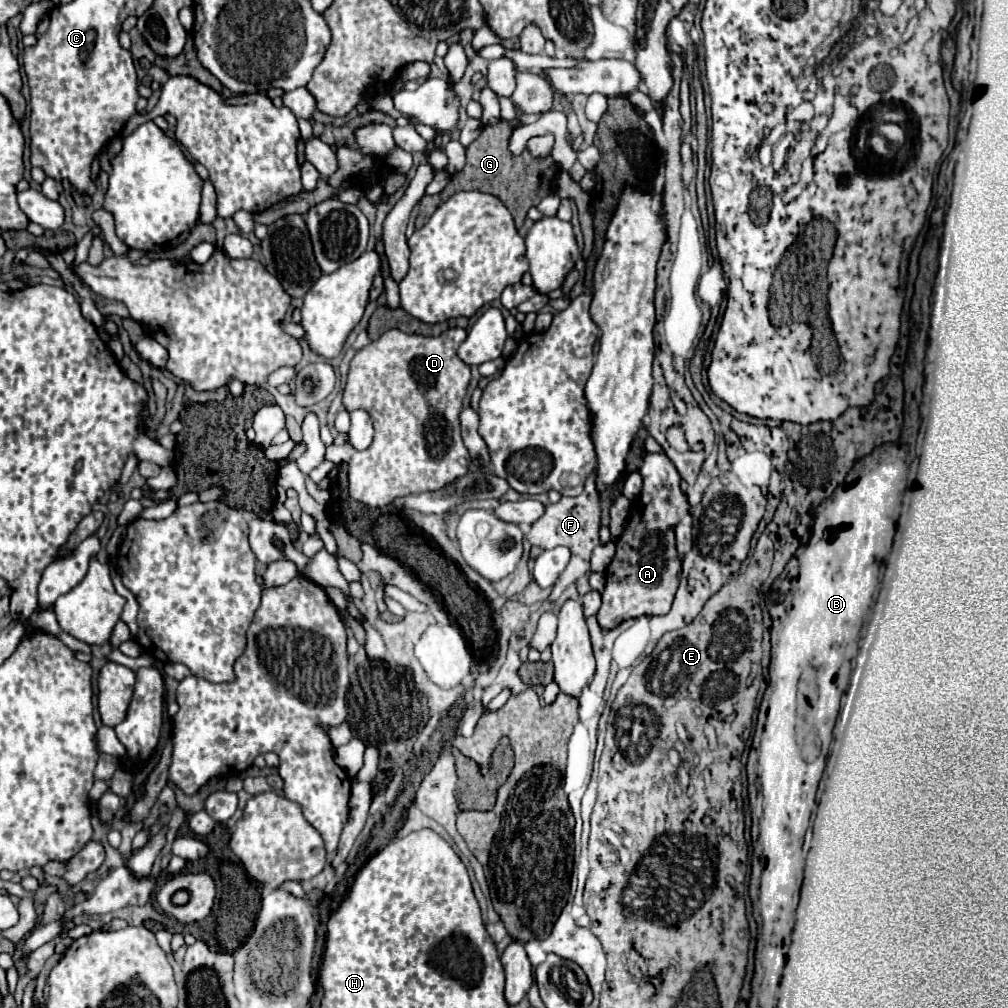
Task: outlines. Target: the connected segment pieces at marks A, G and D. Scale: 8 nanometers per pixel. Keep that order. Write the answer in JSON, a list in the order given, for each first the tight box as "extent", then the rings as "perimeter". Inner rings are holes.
[{"extent":[596,454,688,628],"perimeter":[[[646,454],[640,474],[644,478],[638,500],[640,516],[632,518],[636,528],[628,530],[626,526],[622,536],[616,540],[616,556],[606,570],[602,608],[596,614],[602,628],[614,628],[618,622],[642,614],[666,614],[672,606],[682,572],[674,548],[674,528],[688,514],[688,500],[680,490],[680,474],[666,454]]]},{"extent":[416,120,558,228],"perimeter":[[[500,120],[496,126],[484,126],[478,140],[474,140],[466,148],[466,158],[468,158],[466,168],[462,172],[454,174],[452,180],[448,182],[448,186],[440,194],[424,196],[420,200],[420,214],[416,218],[416,228],[426,224],[428,218],[434,214],[434,210],[460,190],[480,190],[480,192],[488,192],[488,194],[498,196],[508,206],[508,210],[516,216],[516,226],[522,228],[528,208],[538,206],[544,196],[554,192],[554,178],[558,174],[558,166],[554,164],[552,158],[538,160],[538,158],[530,156],[528,152],[524,152],[520,156],[512,156],[508,150],[508,138],[510,138],[510,124],[508,122]]]},{"extent":[325,328,470,508],"perimeter":[[[450,328],[440,336],[410,336],[400,330],[390,330],[378,340],[370,342],[350,362],[348,382],[342,394],[342,404],[348,412],[366,410],[374,424],[374,442],[366,452],[354,450],[349,444],[326,447],[325,459],[348,463],[349,495],[374,508],[384,508],[394,498],[424,494],[446,488],[456,478],[468,472],[470,454],[460,438],[460,412],[470,384],[470,368],[458,358],[458,346],[466,340],[466,330]],[[430,416],[430,448],[426,440],[426,424]]]}]

